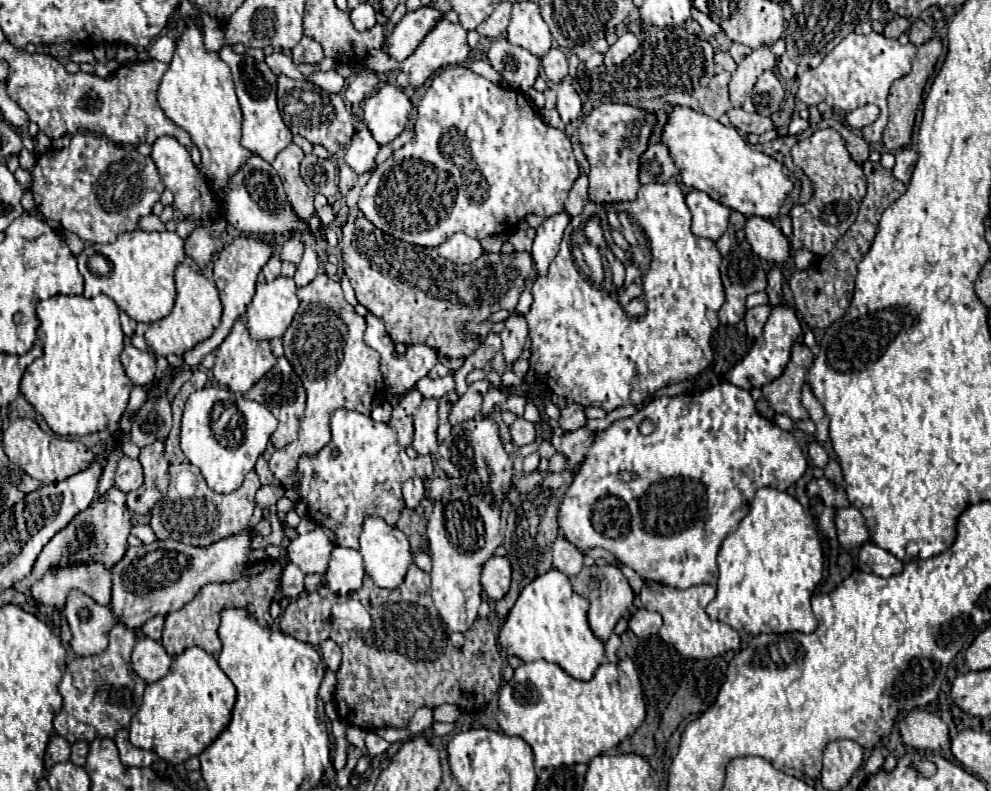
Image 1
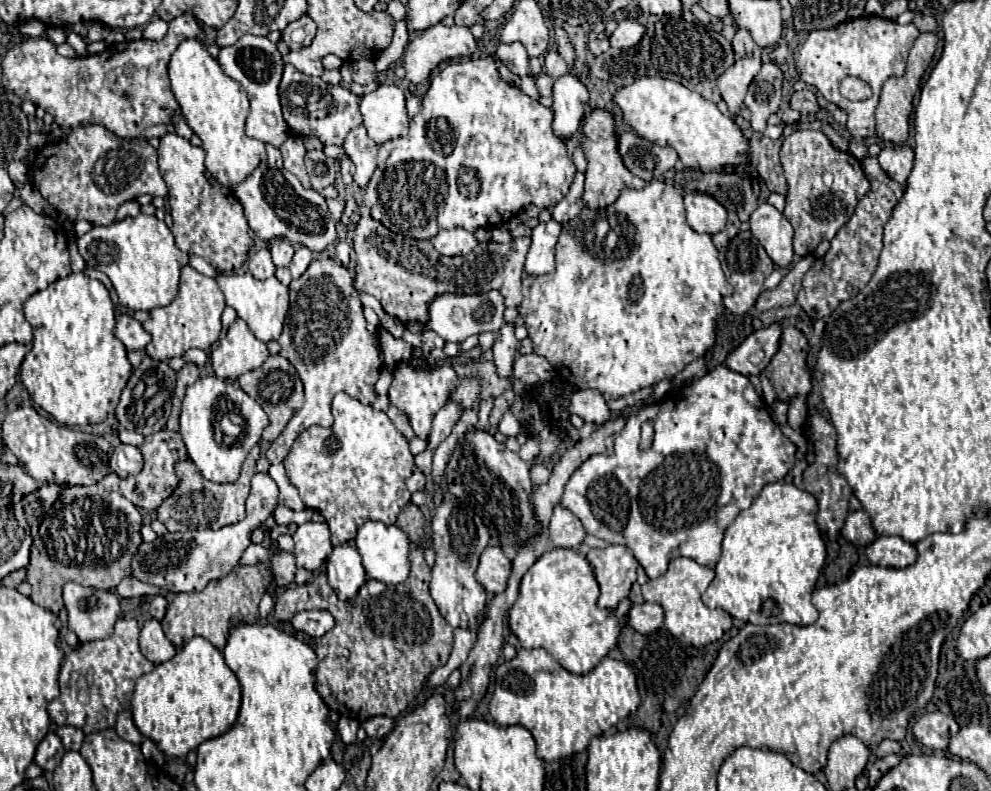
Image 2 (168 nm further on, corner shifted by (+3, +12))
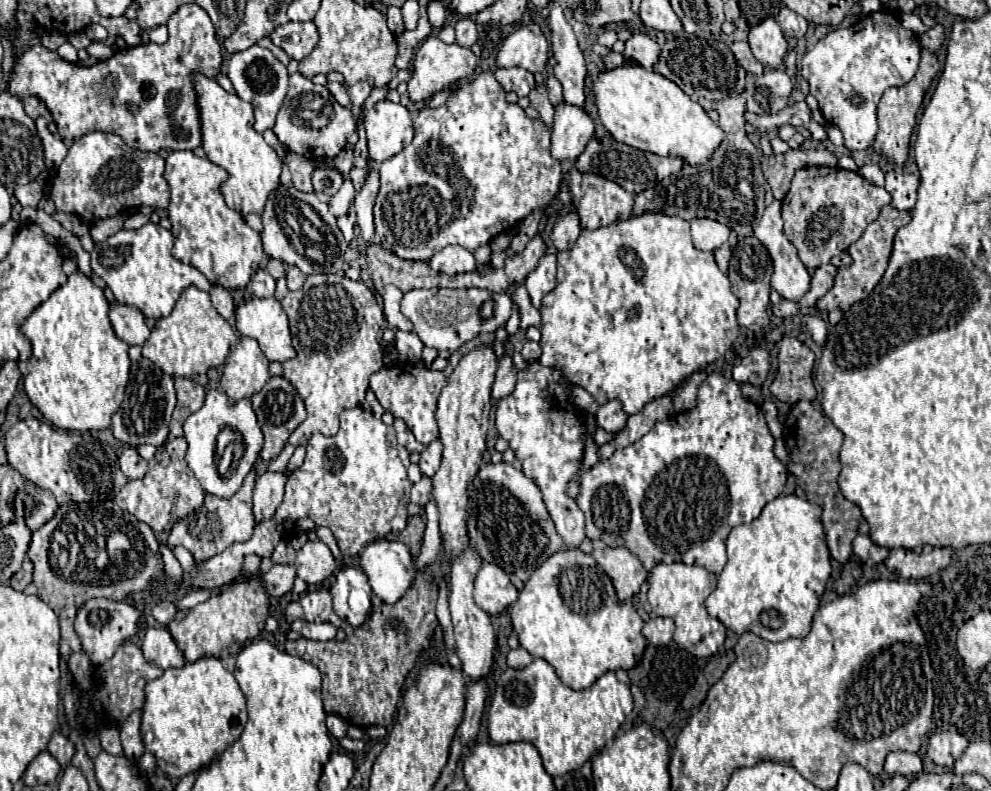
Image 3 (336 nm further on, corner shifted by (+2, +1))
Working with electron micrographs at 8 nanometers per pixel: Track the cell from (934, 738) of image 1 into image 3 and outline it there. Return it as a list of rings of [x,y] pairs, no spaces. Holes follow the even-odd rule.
[[[937,731],[929,737],[927,757],[937,765],[951,769],[953,761],[965,751],[969,742],[957,731]]]

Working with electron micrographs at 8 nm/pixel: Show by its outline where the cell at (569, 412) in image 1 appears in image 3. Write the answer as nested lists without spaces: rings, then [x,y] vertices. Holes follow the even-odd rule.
[[[617,399],[613,401],[607,401],[605,405],[601,405],[595,413],[595,421],[597,421],[597,427],[609,431],[609,433],[617,433],[625,427],[625,421],[627,421],[627,415],[623,413],[623,407]]]

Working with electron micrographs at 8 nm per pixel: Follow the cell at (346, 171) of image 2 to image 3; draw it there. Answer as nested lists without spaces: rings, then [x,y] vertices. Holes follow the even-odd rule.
[[[353,167],[353,169],[345,175],[345,179],[349,179],[349,181],[353,183],[353,187],[359,191],[359,187],[363,185],[365,175],[367,175],[367,167],[365,167],[365,169],[357,169],[357,167]]]

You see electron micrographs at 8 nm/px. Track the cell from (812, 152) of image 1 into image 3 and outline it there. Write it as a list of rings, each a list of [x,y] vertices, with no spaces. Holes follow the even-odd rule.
[[[803,167],[797,169],[791,189],[783,199],[785,235],[799,251],[803,265],[813,271],[831,257],[841,255],[855,239],[861,237],[865,227],[879,217],[879,211],[891,203],[891,195],[855,171],[839,167]]]

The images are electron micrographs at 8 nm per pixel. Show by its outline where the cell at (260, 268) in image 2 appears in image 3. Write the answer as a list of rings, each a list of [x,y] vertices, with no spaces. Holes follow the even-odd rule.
[[[259,269],[251,277],[251,293],[255,297],[273,297],[273,293],[275,293],[275,279],[265,269]]]

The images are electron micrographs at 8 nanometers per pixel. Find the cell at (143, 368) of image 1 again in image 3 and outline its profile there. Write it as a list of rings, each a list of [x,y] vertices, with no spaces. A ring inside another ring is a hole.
[[[111,305],[109,311],[111,325],[115,335],[127,345],[143,345],[149,339],[149,327],[145,325],[145,317],[139,315],[133,307],[127,305]]]

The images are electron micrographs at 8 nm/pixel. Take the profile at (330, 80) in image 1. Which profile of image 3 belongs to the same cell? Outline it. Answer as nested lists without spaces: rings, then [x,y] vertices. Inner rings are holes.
[[[327,83],[327,89],[329,93],[343,105],[343,107],[351,107],[351,101],[349,101],[349,95],[347,95],[347,89],[341,85],[341,83]]]

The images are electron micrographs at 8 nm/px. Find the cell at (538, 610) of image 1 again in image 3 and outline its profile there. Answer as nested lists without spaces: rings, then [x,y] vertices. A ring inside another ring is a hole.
[[[579,549],[557,551],[533,571],[523,591],[519,593],[517,603],[511,609],[511,621],[521,647],[529,651],[533,657],[541,657],[549,665],[553,665],[557,677],[571,689],[587,689],[607,671],[631,669],[641,659],[643,649],[647,645],[647,641],[641,635],[643,619],[633,609],[631,601],[617,603],[611,579],[595,563],[591,555]],[[565,573],[579,573],[579,575],[573,575],[569,581],[569,577],[565,579]],[[563,585],[567,585],[567,601],[565,601]]]

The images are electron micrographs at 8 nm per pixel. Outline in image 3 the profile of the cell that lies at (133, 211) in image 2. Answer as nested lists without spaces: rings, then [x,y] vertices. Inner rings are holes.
[[[115,215],[115,217],[111,217],[111,219],[103,219],[103,221],[95,223],[95,225],[91,227],[91,237],[93,237],[93,241],[95,241],[95,243],[101,243],[103,239],[107,239],[107,237],[111,237],[113,233],[121,231],[121,229],[123,229],[123,223],[125,223],[125,215]]]

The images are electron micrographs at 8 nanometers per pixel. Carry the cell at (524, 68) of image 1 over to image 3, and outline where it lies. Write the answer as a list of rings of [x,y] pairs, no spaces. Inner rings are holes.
[[[499,67],[495,71],[495,77],[505,91],[515,91],[519,97],[529,95],[529,91],[535,87],[533,75],[523,67],[509,67],[509,69]]]

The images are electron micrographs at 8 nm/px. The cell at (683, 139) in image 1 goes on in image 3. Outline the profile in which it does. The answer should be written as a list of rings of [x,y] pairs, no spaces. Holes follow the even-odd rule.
[[[639,65],[605,71],[595,81],[595,103],[605,129],[619,141],[659,157],[679,157],[685,163],[705,165],[725,139],[723,129],[711,121],[703,107],[691,101],[675,83]]]

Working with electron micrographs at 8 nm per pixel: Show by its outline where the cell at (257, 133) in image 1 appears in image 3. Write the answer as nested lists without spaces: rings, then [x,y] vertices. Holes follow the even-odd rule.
[[[253,45],[245,51],[235,53],[229,63],[227,63],[227,77],[231,79],[235,93],[243,99],[249,101],[255,109],[255,131],[263,133],[265,129],[271,129],[275,125],[277,111],[285,99],[287,93],[287,67],[273,57],[269,49],[263,49],[259,45]]]

